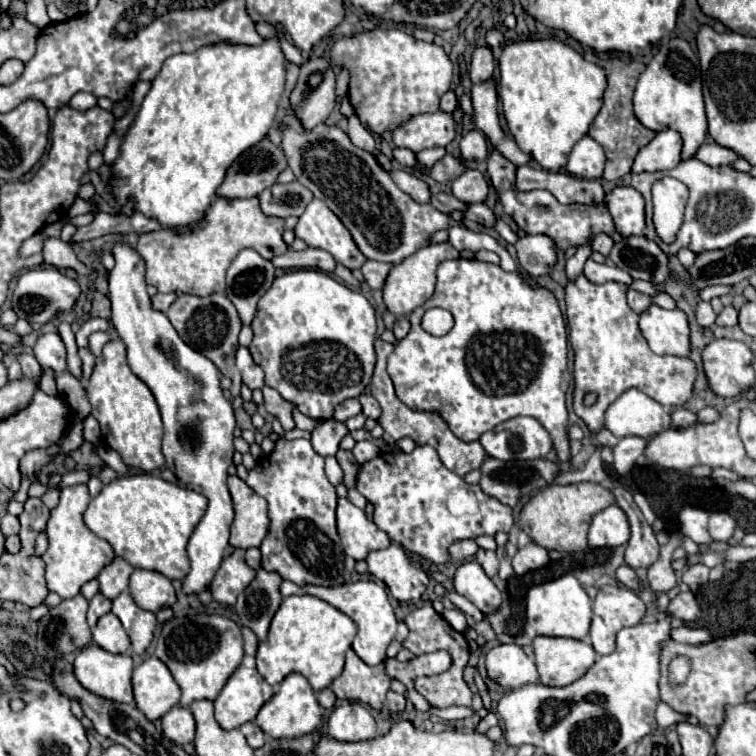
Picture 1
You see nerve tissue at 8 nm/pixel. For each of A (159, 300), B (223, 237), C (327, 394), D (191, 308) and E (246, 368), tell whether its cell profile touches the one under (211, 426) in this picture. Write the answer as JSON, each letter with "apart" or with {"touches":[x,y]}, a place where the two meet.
{"A":{"touches":[152,307]},"B":{"touches":[143,264]},"C":"apart","D":{"touches":[190,346]},"E":"apart"}

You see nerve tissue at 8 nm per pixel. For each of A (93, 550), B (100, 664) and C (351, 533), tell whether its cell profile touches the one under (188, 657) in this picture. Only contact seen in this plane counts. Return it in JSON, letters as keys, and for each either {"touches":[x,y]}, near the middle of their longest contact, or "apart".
{"A":"apart","B":"apart","C":"apart"}

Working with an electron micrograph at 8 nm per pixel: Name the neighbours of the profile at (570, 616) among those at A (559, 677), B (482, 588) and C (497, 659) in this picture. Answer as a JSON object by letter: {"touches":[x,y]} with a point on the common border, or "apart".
{"A":{"touches":[553,637]},"B":"apart","C":{"touches":[519,645]}}

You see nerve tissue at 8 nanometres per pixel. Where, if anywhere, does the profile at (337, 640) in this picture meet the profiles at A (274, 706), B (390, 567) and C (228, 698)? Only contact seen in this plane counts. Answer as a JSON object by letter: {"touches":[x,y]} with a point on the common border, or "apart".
{"A":{"touches":[302,675]},"B":"apart","C":{"touches":[264,677]}}

